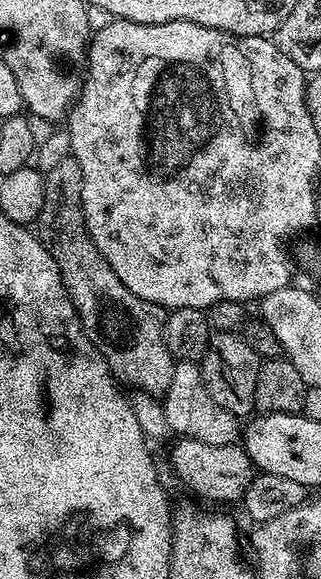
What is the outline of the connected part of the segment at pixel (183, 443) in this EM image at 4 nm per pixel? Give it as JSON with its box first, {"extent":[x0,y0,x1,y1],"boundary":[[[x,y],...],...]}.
{"extent":[169,437,255,502],"boundary":[[[177,437],[172,445],[169,461],[173,464],[173,473],[195,496],[206,497],[209,501],[240,502],[244,498],[247,487],[253,482],[255,470],[240,444],[208,445],[190,437]]]}

